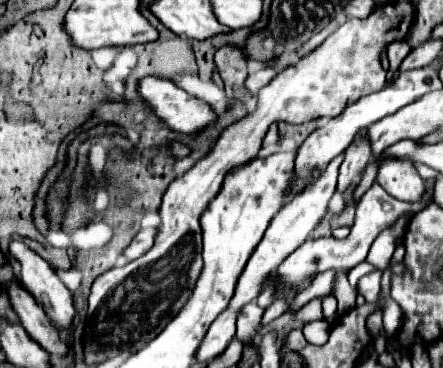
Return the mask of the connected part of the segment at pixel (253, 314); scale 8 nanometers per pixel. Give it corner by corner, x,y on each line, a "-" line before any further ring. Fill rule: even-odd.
255,301
241,308
241,314
237,316
235,336
241,340
243,345
251,343
251,340
257,336
259,328
261,328
261,314
263,314
263,310

